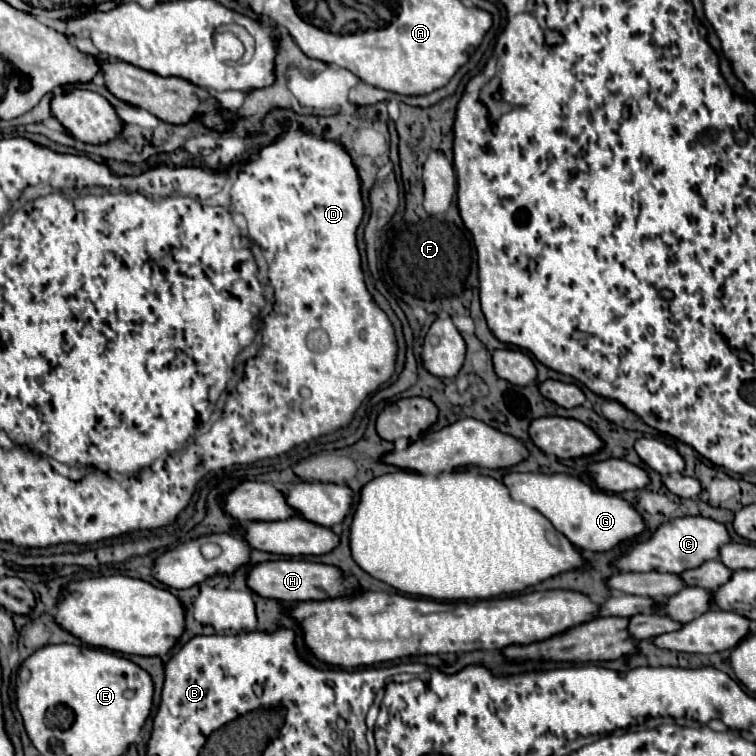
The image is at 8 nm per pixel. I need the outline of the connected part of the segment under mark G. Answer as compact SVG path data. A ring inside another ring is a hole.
M511 472L503 478L513 500L541 512L551 524L561 530L569 542L579 550L609 552L619 542L633 540L645 532L643 516L621 496L601 492L577 476L569 474L535 474L535 472Z

